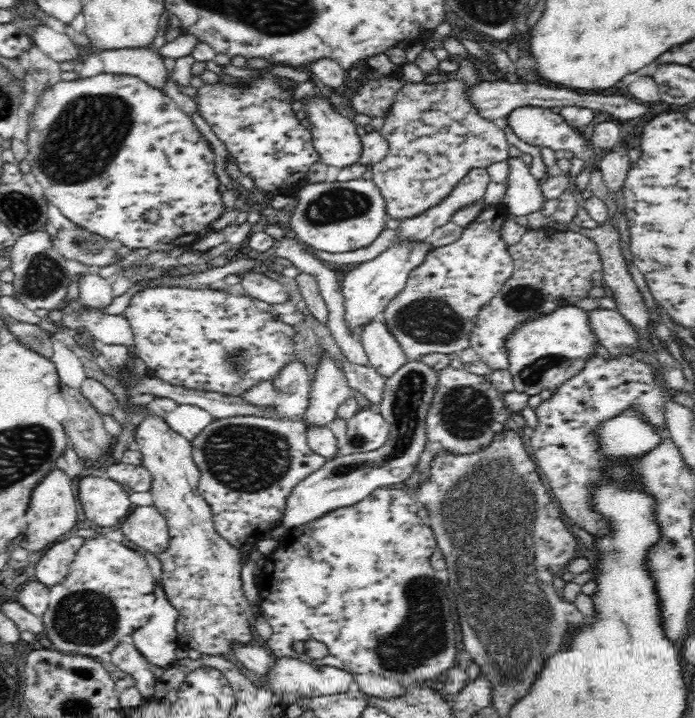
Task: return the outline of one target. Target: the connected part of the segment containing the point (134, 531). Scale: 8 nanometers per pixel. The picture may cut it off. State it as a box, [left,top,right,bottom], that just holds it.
[119,506,169,554]

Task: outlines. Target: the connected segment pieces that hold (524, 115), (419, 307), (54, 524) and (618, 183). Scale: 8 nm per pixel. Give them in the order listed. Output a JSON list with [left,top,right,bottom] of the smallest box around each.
[[501,106,594,165],[380,203,514,360],[20,468,76,552],[598,142,631,195]]

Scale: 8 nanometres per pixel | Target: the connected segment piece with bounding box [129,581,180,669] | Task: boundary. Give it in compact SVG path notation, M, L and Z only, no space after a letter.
M155 582L156 609L148 622L140 626L131 635L129 640L136 650L149 660L154 666L169 667L176 659L178 609L166 597L164 584Z

